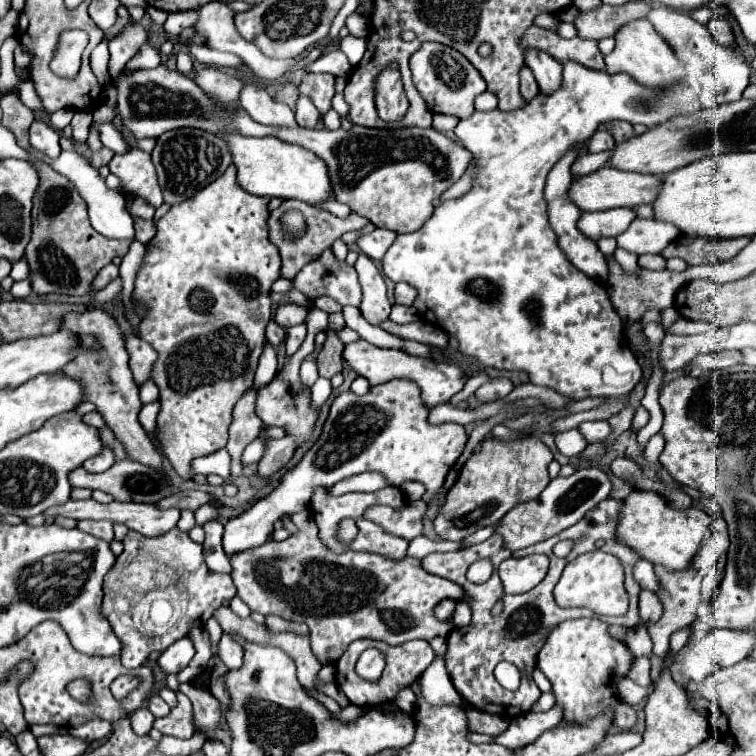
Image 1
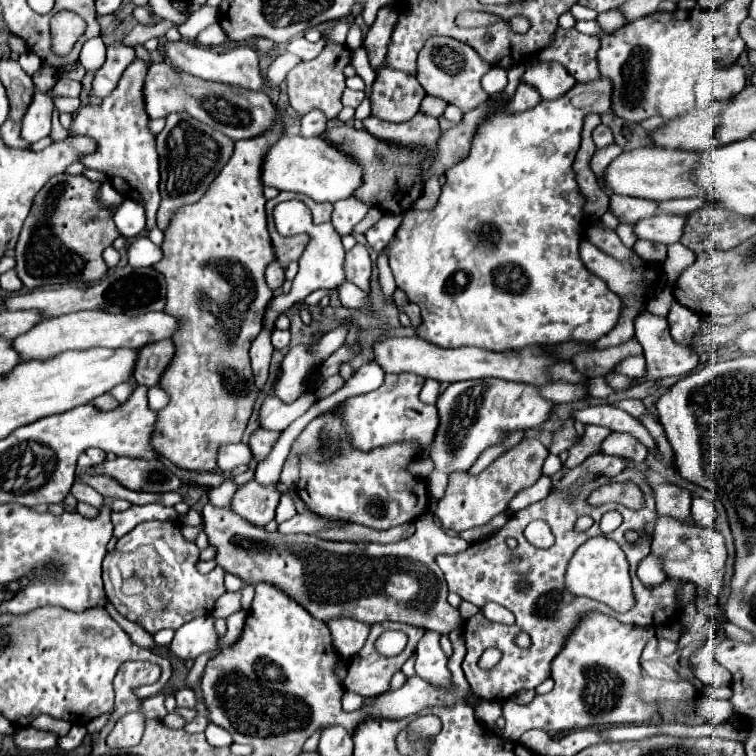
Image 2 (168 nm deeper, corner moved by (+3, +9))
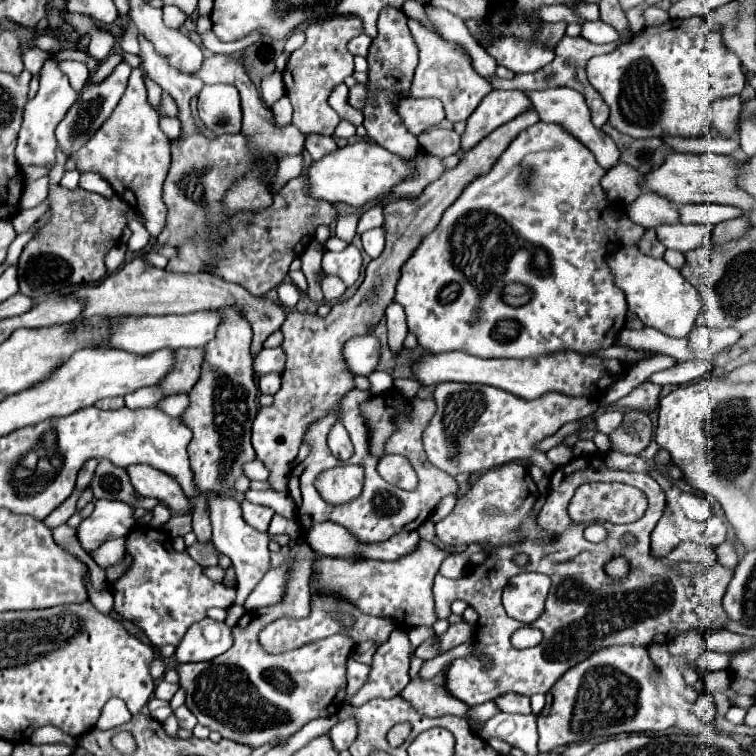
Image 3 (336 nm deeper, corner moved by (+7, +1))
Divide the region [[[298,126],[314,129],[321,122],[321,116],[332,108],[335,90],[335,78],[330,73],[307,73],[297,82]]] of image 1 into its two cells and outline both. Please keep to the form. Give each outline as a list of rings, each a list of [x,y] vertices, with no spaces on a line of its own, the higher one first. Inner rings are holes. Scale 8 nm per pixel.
[[[307,73],[297,82],[297,94],[310,98],[321,116],[332,108],[335,90],[335,78],[330,73]]]
[[[299,96],[295,118],[298,126],[314,129],[321,122],[321,113],[318,112],[317,107],[315,107],[314,102],[310,98]]]

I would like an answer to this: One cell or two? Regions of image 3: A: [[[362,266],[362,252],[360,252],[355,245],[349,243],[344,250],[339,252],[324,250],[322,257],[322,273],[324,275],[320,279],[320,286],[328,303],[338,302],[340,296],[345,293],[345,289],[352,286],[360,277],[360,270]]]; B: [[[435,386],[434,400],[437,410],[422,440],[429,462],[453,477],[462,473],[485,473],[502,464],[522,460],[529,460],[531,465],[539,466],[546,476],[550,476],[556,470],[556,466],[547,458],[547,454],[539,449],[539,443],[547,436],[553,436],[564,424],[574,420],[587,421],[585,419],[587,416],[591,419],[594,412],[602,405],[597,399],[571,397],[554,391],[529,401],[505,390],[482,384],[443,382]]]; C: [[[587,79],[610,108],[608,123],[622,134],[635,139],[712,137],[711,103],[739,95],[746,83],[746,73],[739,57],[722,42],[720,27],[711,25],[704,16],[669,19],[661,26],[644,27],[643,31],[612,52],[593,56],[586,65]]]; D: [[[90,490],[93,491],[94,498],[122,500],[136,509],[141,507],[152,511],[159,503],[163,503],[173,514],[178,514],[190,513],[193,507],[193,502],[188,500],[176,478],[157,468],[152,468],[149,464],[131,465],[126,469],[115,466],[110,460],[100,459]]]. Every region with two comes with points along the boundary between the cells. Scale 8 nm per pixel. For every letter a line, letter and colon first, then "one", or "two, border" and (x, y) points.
A: two, border (324, 273), (337, 275), (348, 286)
B: one
C: one
D: two, border (126, 469), (130, 484), (141, 495), (154, 497), (160, 502)

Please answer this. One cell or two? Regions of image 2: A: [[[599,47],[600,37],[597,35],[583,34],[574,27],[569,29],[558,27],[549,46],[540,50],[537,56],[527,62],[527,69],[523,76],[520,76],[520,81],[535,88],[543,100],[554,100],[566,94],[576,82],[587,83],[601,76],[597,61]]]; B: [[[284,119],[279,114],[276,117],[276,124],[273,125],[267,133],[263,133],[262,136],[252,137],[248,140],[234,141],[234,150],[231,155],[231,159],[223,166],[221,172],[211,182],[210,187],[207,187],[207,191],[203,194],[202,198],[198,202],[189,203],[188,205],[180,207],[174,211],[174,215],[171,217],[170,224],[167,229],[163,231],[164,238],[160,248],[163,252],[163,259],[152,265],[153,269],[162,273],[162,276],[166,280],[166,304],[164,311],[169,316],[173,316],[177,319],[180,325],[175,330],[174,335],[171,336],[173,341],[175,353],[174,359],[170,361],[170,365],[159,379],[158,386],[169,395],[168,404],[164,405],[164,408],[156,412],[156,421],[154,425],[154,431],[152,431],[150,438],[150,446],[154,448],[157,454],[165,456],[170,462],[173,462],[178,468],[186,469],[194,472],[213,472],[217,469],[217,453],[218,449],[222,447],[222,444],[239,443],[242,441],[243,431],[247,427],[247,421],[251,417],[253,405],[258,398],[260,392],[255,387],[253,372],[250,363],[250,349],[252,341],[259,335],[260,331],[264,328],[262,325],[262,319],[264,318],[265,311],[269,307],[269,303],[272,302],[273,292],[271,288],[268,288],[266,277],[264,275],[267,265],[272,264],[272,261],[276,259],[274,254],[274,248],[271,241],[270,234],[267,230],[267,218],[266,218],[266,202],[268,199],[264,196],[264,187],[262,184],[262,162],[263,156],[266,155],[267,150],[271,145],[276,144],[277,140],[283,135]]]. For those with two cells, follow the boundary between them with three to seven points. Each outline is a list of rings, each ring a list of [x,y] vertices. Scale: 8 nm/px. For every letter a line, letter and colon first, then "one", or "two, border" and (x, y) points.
A: two, border (537, 55), (543, 61), (560, 63), (576, 81)
B: one

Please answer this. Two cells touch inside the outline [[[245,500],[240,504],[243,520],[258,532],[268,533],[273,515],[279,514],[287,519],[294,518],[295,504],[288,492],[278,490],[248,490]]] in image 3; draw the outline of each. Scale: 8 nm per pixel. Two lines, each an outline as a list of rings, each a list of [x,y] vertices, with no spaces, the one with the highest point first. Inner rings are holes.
[[[248,490],[245,498],[253,504],[266,506],[275,511],[276,514],[287,519],[294,518],[296,514],[295,504],[288,492],[278,492],[278,490]]]
[[[247,499],[243,500],[240,506],[242,509],[242,518],[249,526],[256,528],[258,532],[268,533],[269,523],[271,523],[275,511],[266,506],[253,504]]]

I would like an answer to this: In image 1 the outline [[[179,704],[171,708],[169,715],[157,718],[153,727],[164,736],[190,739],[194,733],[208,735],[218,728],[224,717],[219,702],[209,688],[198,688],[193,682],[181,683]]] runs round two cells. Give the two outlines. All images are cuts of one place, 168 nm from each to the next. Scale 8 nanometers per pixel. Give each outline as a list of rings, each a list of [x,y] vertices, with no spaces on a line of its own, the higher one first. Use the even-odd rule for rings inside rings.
[[[193,682],[181,683],[180,695],[186,695],[193,703],[193,713],[197,732],[208,735],[209,731],[218,728],[219,722],[224,717],[219,702],[209,688],[198,688]]]
[[[180,695],[178,706],[171,708],[169,715],[157,718],[153,727],[164,736],[190,739],[197,733],[192,701],[186,695]]]

